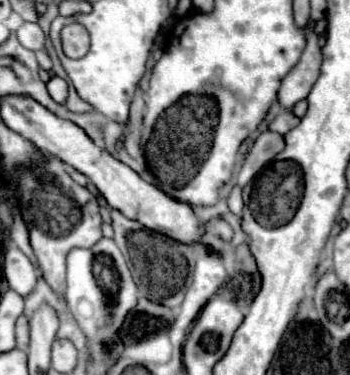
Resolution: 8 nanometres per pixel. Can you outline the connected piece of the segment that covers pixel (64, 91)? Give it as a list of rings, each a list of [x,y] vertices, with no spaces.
[[[54,75],[54,77],[48,81],[48,93],[50,93],[50,97],[52,97],[56,103],[66,105],[66,99],[68,99],[68,85],[66,85],[64,79],[60,79],[60,77]]]

